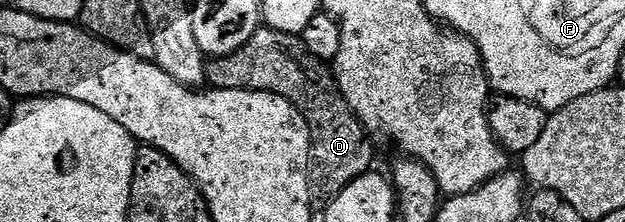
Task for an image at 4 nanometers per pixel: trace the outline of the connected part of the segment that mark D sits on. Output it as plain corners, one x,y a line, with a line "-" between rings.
260,25
232,55
216,58
208,66
207,77
215,89
241,89
242,91
272,91
291,100
313,128
313,191
316,196
334,197
357,177
368,174
371,167
371,143
368,132
350,107
343,102
334,86
323,88
327,79
319,75
315,83
299,68
291,55
303,55
305,48
300,36
286,35
273,28

